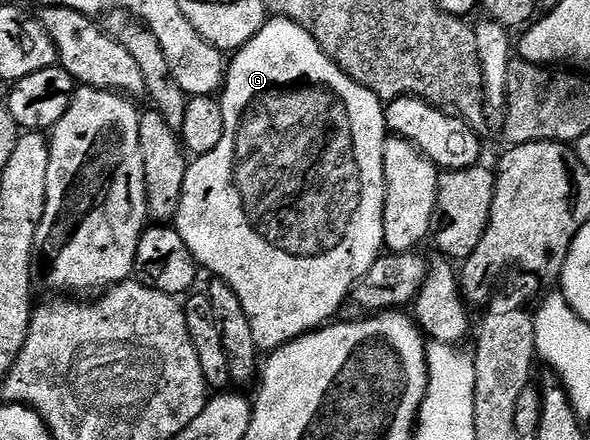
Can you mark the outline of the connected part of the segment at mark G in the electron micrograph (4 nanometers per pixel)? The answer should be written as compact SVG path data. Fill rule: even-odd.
M272 16L264 23L264 27L254 35L251 40L242 47L241 50L235 51L231 55L230 61L226 66L224 76L224 84L218 94L220 107L222 108L222 117L226 120L226 132L222 132L222 141L218 144L218 148L214 148L214 152L206 152L199 155L195 160L189 161L188 164L188 181L182 188L182 200L180 201L180 213L178 215L178 229L182 240L188 243L188 247L194 252L194 257L201 267L204 266L219 281L230 284L230 288L234 288L234 292L238 292L238 300L242 300L242 308L246 308L246 316L250 320L250 328L254 328L254 340L260 345L261 351L271 352L280 346L285 346L288 342L292 342L295 338L300 338L310 330L319 330L321 326L331 323L333 319L341 313L342 307L349 301L352 290L361 278L366 276L366 272L370 272L370 268L376 263L376 259L380 257L385 249L384 245L384 139L386 137L386 127L384 125L384 107L385 103L374 92L370 92L362 84L358 84L346 72L342 72L342 68L334 60L330 60L330 56L326 56L326 52L316 43L314 36L310 36L310 32L306 32L306 28L302 28L296 22L292 22L288 18Z

